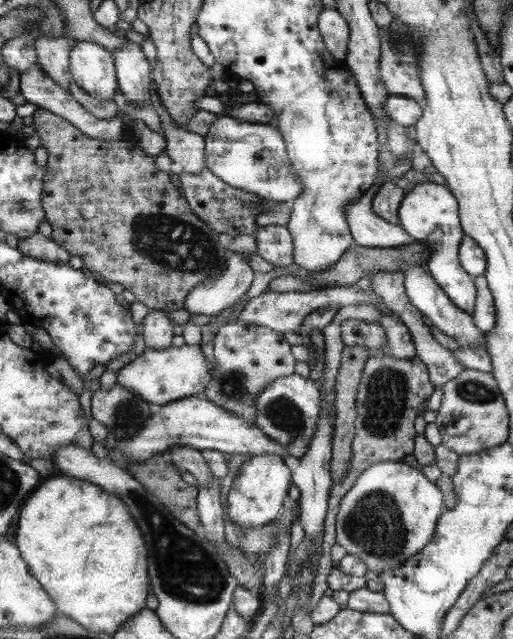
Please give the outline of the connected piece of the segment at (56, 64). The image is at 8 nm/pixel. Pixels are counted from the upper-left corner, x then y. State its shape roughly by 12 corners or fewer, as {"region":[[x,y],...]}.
{"region":[[43,34],[35,49],[43,71],[70,93],[70,42]]}

